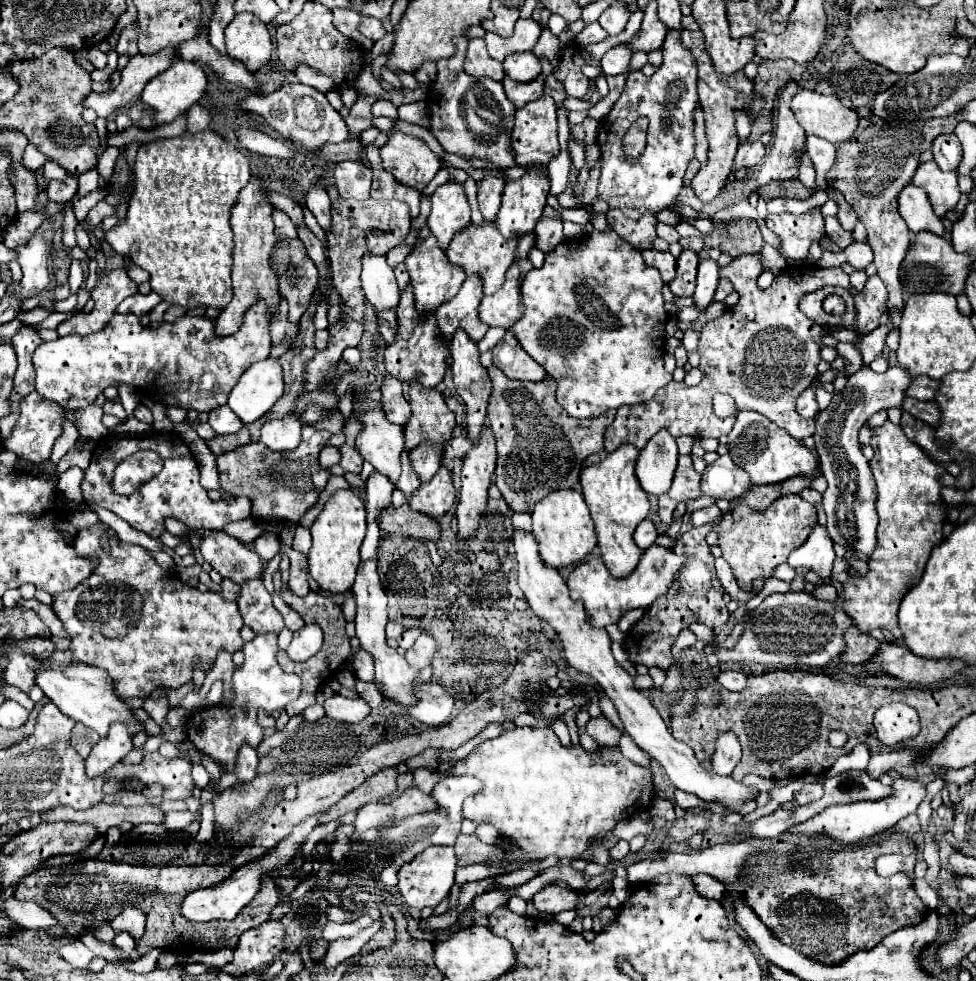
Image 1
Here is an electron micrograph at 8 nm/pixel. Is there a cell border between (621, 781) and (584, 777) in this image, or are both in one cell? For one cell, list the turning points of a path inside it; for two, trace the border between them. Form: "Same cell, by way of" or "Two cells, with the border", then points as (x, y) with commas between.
Same cell, by way of (603, 777)

